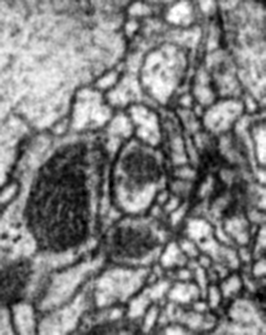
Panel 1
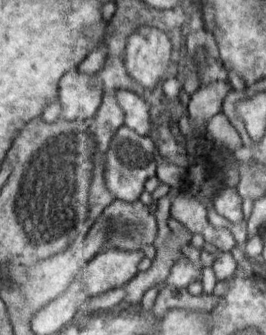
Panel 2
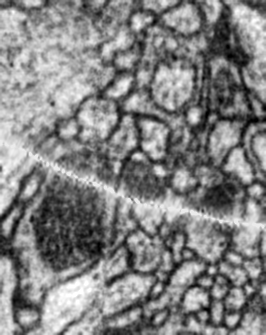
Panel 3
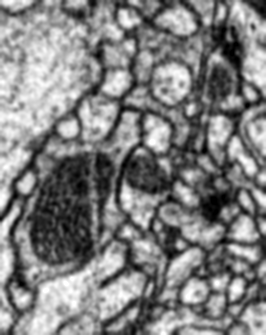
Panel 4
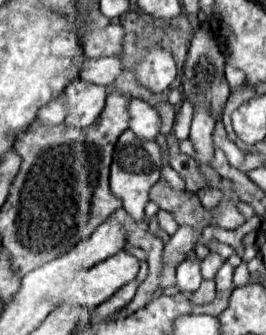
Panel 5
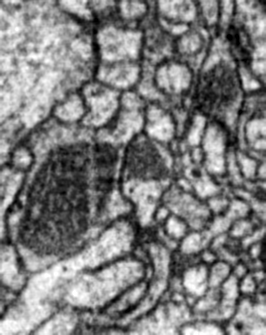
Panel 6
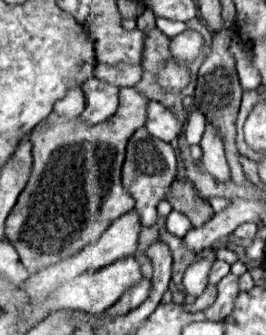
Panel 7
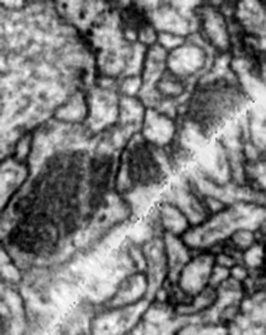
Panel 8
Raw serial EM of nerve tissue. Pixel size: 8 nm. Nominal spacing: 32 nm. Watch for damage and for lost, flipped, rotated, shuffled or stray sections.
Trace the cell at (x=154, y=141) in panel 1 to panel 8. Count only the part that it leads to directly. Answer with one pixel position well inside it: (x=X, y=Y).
(x=158, y=129)

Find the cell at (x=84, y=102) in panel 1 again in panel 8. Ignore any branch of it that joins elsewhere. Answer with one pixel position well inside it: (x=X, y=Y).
(x=102, y=105)

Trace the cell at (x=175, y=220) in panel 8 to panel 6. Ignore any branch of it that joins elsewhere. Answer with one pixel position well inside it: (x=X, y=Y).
(x=176, y=229)

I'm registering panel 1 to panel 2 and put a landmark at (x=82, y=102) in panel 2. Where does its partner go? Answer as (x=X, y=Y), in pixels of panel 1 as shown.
(x=94, y=115)

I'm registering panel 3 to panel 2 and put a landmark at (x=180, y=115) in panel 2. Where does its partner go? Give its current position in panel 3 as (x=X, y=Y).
(x=199, y=143)

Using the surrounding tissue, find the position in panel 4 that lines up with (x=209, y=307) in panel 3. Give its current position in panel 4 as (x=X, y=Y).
(x=207, y=299)

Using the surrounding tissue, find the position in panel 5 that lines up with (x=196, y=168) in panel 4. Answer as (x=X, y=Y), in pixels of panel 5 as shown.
(x=181, y=154)

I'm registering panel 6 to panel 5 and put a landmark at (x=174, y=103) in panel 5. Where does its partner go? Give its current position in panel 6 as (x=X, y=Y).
(x=188, y=110)

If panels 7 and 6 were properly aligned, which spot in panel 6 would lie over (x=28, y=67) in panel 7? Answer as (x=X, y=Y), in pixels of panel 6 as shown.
(x=26, y=68)

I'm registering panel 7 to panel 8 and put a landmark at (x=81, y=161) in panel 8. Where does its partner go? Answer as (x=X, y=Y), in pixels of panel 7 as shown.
(x=84, y=151)

